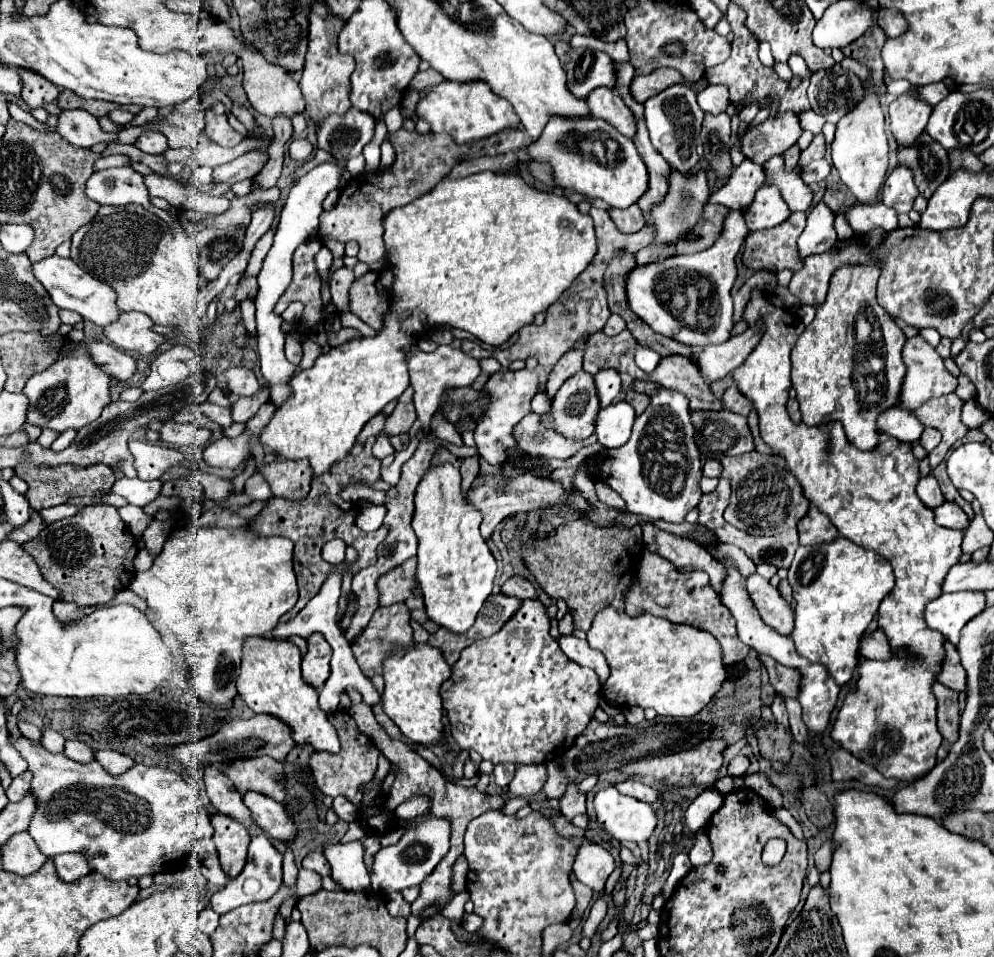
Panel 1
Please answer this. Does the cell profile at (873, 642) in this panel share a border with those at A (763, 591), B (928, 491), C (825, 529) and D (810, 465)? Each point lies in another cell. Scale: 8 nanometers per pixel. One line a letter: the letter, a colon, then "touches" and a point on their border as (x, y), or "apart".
A: apart
B: apart
C: apart
D: touches (890, 646)

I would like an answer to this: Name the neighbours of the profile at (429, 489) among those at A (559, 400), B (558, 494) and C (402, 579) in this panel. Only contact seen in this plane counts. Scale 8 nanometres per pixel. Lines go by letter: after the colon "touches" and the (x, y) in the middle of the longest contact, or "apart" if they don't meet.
A: apart
B: touches (480, 514)
C: touches (415, 569)

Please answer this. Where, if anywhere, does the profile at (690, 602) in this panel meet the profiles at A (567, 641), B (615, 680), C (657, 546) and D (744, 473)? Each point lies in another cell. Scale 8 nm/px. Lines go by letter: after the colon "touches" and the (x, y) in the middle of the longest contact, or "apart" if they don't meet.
A: apart
B: touches (706, 632)
C: touches (683, 570)
D: apart

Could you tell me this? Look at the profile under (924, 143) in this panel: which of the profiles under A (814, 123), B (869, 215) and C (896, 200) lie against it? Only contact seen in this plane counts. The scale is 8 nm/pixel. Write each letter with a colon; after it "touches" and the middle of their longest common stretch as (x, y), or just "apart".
A: apart
B: apart
C: touches (912, 176)

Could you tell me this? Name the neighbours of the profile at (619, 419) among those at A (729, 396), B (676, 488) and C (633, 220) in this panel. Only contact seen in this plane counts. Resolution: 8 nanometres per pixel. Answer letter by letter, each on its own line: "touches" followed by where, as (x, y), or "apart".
A: apart
B: touches (628, 439)
C: apart

